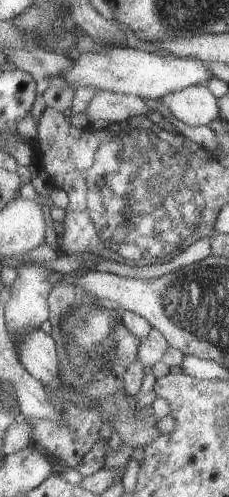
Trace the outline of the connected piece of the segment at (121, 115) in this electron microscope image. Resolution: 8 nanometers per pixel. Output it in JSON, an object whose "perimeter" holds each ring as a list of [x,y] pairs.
{"perimeter":[[[97,90],[86,106],[85,112],[90,123],[96,120],[108,120],[119,123],[138,115],[150,114],[152,108],[146,100],[133,94],[118,94],[107,90]]]}

